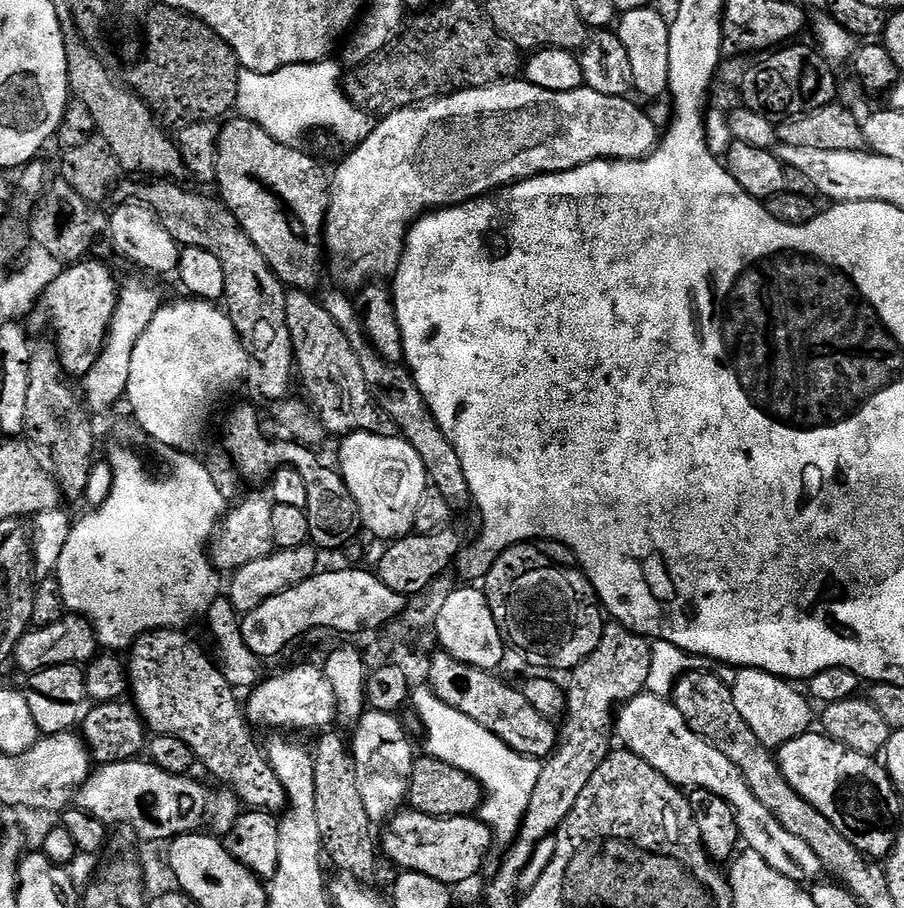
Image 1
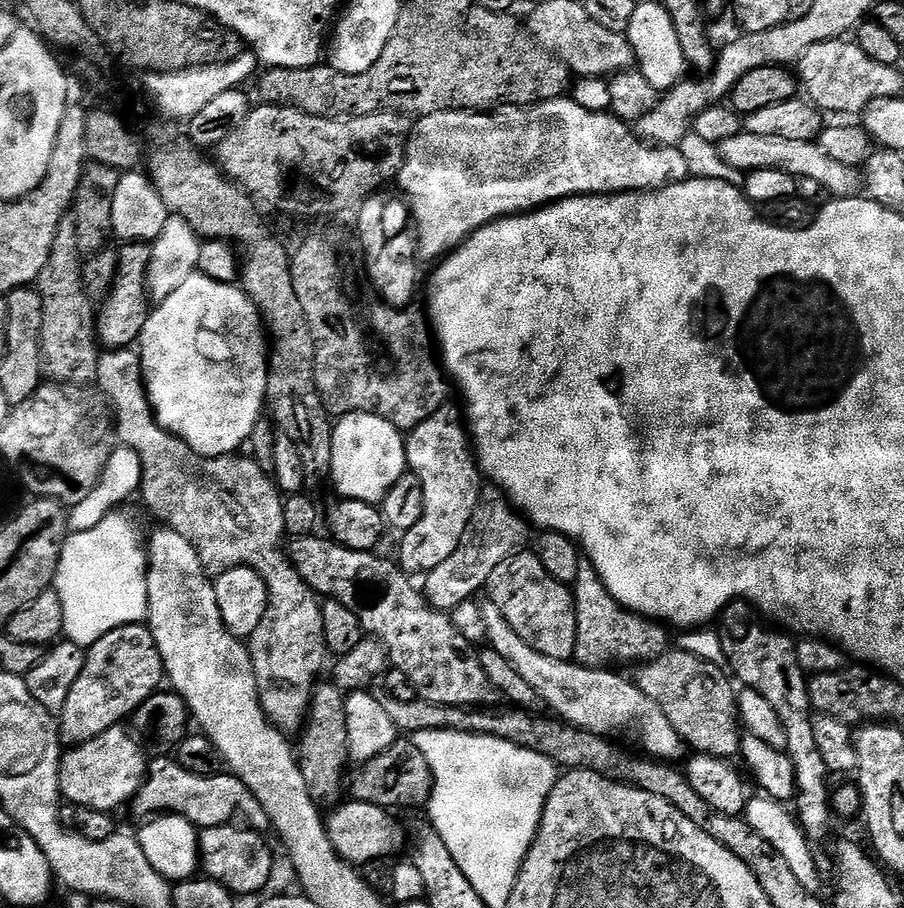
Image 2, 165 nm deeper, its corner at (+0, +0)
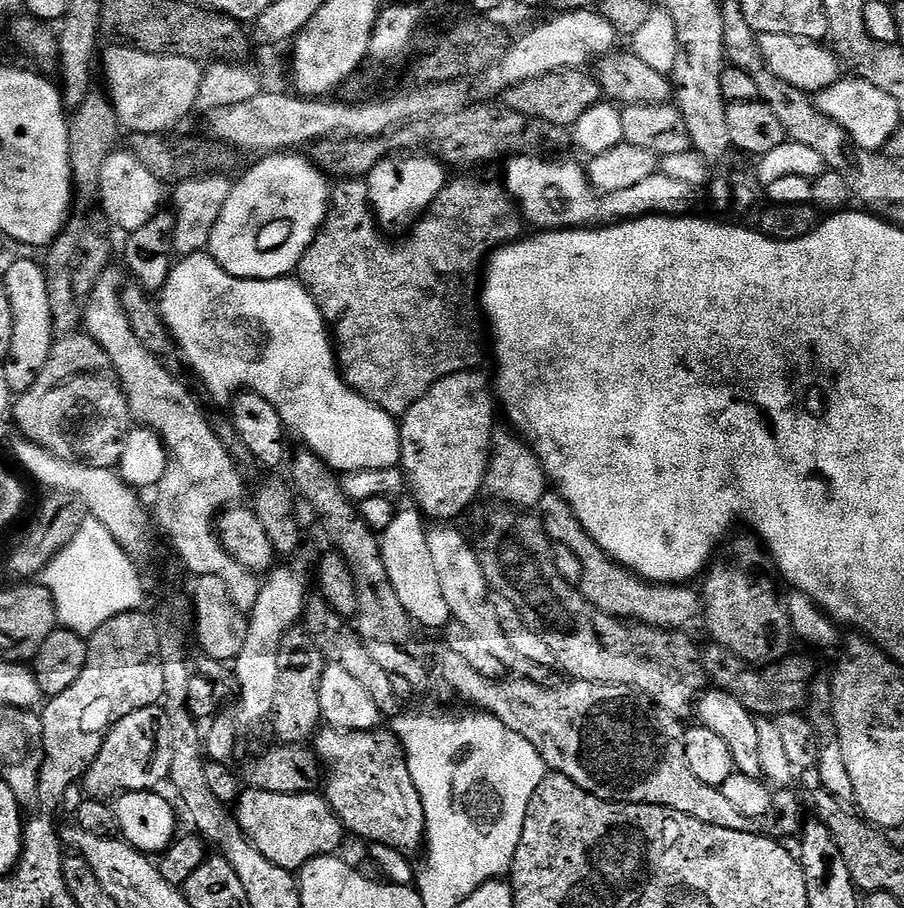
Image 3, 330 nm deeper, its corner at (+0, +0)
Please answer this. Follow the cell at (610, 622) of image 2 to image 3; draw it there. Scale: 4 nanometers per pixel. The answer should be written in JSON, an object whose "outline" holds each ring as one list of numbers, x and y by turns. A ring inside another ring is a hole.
{"outline":[[548,490,541,498,538,515,542,526,546,530,548,539,555,544,565,544,567,549,574,550,574,555,582,566,582,576,579,582,580,593,598,610,616,617,638,624,649,624,655,628,671,628,684,630,702,616,702,596,688,584,653,584,650,580,643,580,636,573,624,568,617,560,611,560,586,534,582,522,574,514,574,510,562,498,559,492]]}

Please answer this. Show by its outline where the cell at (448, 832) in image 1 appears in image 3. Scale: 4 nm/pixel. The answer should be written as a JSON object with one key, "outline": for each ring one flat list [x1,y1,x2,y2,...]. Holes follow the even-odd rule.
{"outline":[[245,787,234,805,234,817,261,854,266,854,274,866,282,866,291,873,304,868,308,860,339,853,340,843,346,837,344,823,334,814,327,799,316,792,278,794]]}

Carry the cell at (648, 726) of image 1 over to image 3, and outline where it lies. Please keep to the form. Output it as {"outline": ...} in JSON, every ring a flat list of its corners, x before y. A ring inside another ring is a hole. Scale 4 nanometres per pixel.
{"outline":[[432,526,427,529,431,557,434,558,435,569,438,570,438,582,441,583,442,595,446,598,451,619,462,622,462,626,466,626,466,630,470,630,470,634,474,634,474,638,478,638,509,673,539,684,545,683,549,679,549,669,522,658,522,654,518,654,518,650,510,646,510,638,506,638,502,622,498,622,498,614,492,605,493,593,482,574,479,555,470,540,468,544,467,538,452,527,456,526]]}

